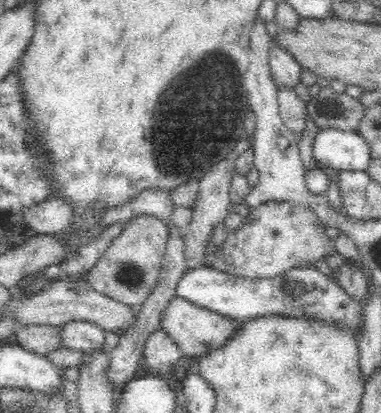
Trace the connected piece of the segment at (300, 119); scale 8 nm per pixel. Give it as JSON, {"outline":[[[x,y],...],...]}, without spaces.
{"outline":[[[277,86],[277,100],[283,124],[292,132],[304,131],[306,127],[306,101],[301,101],[295,87]]]}

